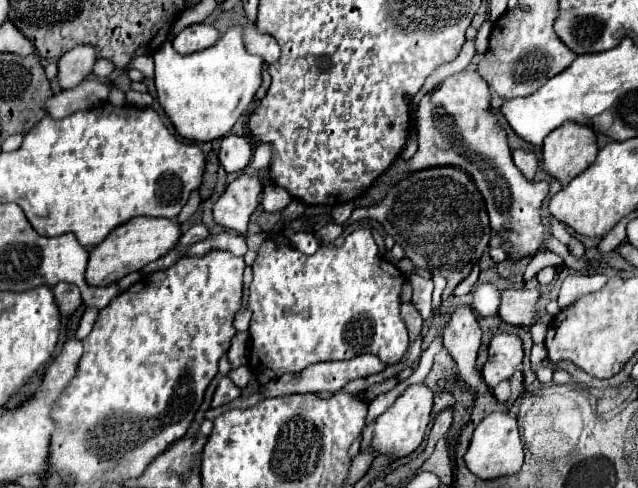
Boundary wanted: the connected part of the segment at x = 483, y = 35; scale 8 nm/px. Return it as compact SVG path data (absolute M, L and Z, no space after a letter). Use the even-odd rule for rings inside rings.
M487 19L487 21L481 25L481 29L477 31L477 37L475 37L475 49L477 49L477 53L485 53L485 51L487 51L491 27L493 27L493 23Z

